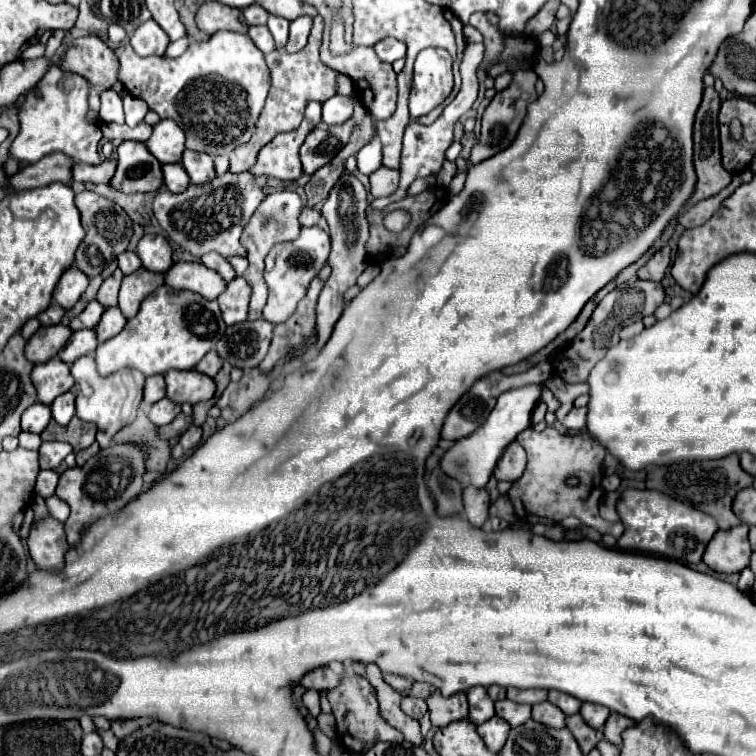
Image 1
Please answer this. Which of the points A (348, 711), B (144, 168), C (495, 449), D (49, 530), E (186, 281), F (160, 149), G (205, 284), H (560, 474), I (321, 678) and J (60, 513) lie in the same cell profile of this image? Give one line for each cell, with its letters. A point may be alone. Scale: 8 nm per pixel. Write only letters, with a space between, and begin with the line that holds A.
A
B
C
D
E G
F
H
I
J

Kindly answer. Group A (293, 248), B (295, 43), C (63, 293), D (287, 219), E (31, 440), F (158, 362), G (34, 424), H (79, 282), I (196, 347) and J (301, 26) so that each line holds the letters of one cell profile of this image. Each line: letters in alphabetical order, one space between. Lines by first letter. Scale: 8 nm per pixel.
A
B J
C H
D
E
F I
G

